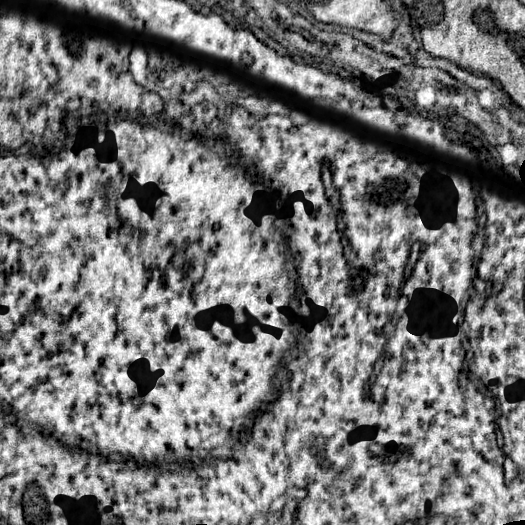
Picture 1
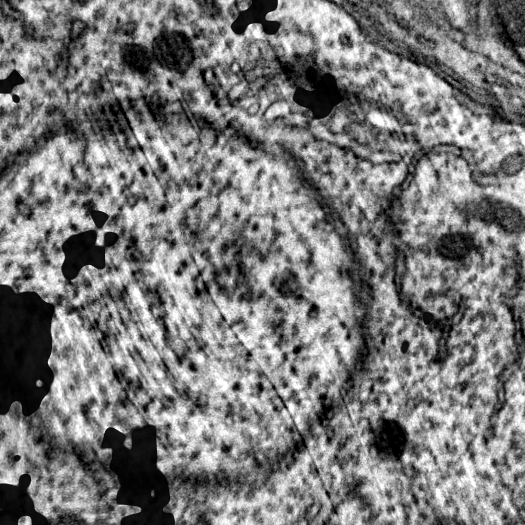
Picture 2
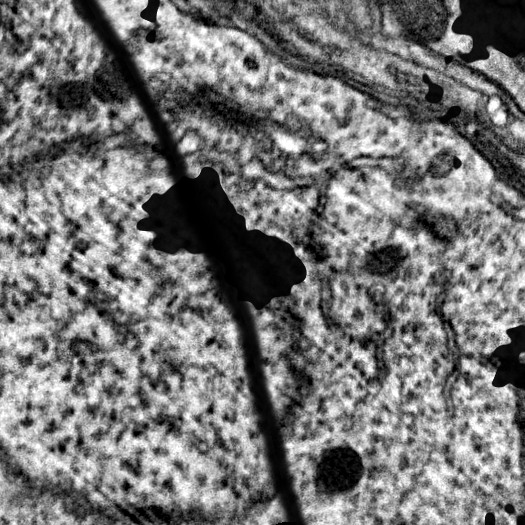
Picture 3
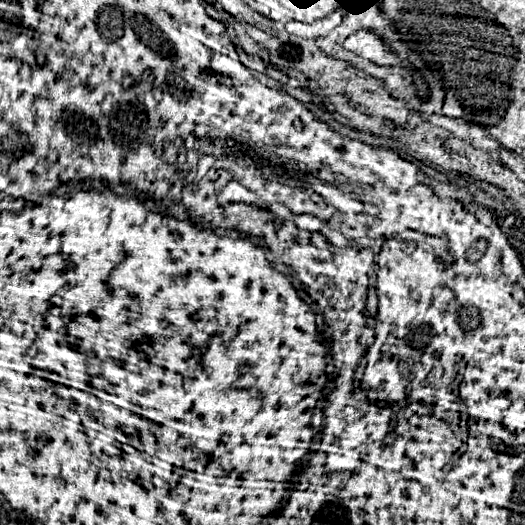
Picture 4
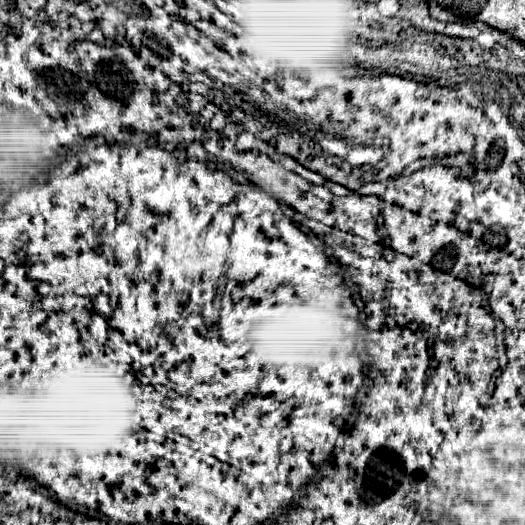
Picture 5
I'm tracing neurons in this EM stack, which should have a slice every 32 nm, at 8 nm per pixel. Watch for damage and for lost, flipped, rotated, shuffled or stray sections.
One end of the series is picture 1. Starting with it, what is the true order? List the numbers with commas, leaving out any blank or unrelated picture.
1, 2, 3, 4, 5

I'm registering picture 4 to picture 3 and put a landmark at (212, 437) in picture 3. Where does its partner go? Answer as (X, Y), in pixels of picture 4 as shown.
(177, 508)

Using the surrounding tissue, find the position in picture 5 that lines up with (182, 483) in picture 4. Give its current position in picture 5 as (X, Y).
(223, 426)

